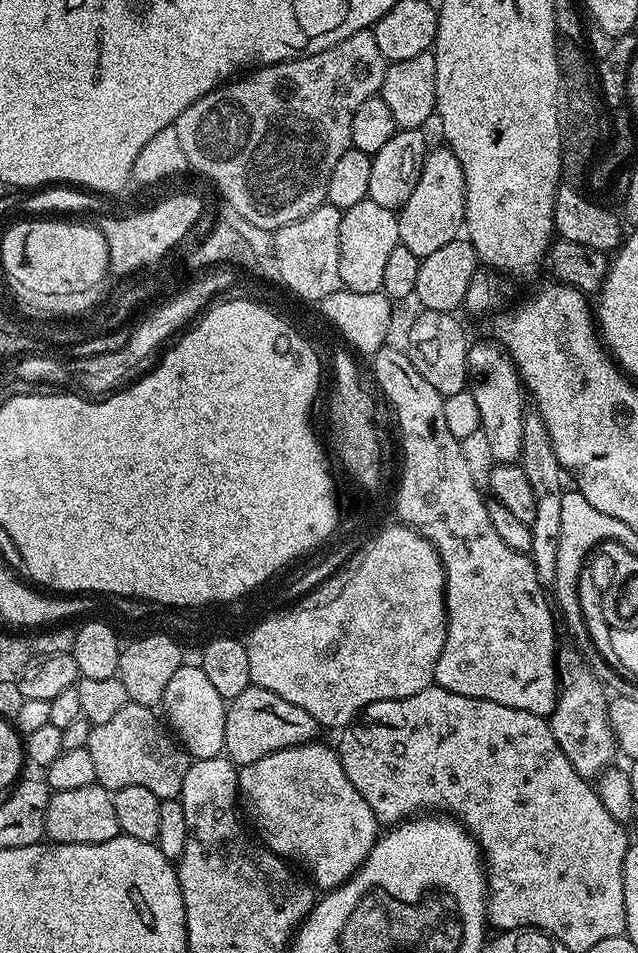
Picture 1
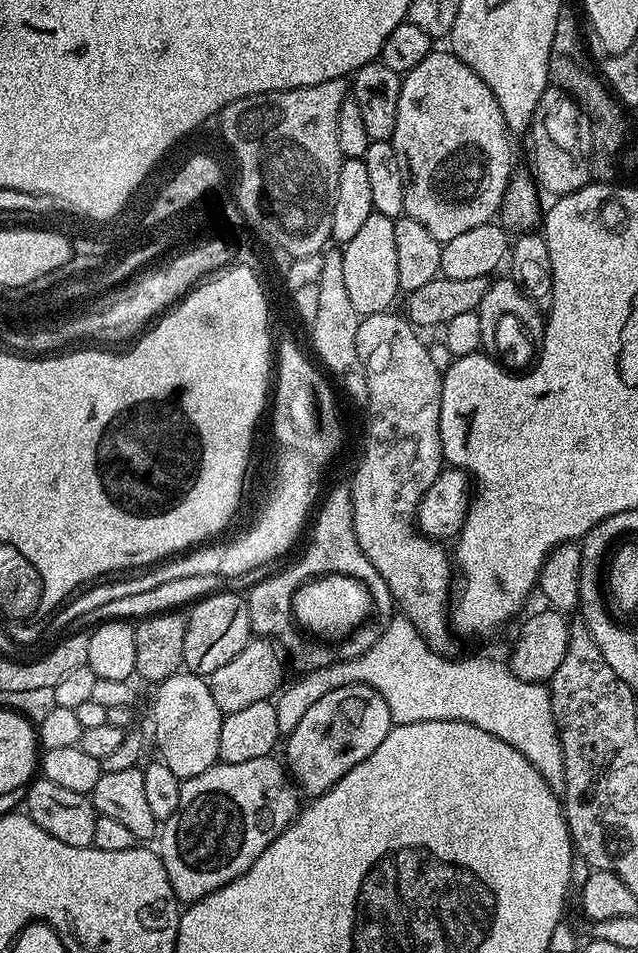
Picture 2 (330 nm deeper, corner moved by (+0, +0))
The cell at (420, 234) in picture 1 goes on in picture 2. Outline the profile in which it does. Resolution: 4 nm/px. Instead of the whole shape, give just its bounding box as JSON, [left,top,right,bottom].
[390,50,514,245]

